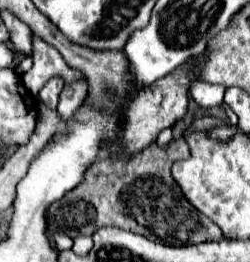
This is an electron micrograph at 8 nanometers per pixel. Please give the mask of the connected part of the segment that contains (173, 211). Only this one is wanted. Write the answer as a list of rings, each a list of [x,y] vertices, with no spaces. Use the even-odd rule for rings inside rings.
[[[174,139],[166,151],[152,143],[130,161],[98,159],[76,189],[48,207],[46,221],[50,235],[68,233],[68,237],[74,239],[78,235],[92,235],[100,227],[120,227],[162,245],[194,245],[222,239],[220,227],[190,205],[172,177],[170,169],[174,161],[186,159],[188,153],[188,143]]]

